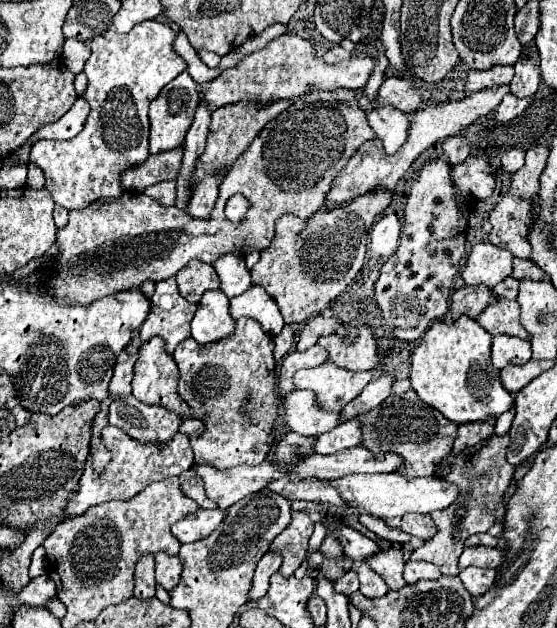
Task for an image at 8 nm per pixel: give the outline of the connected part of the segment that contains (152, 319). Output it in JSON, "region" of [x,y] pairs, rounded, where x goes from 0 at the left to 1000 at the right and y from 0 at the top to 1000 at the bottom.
{"region":[[[314,441],[278,451],[271,495],[251,521],[253,543],[264,543],[275,533],[289,533],[300,543],[300,559],[311,562],[329,540],[343,537],[339,514],[346,508],[350,489],[350,482],[339,482],[321,467]]]}

